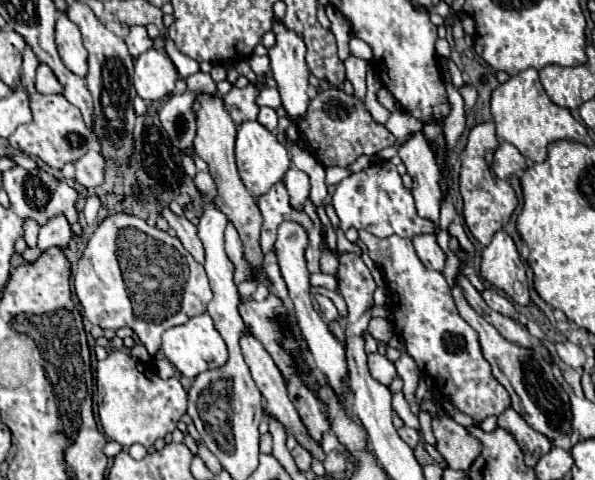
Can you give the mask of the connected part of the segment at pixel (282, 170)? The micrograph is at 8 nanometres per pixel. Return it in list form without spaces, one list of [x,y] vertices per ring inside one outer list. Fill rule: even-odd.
[[[246,121],[240,125],[236,135],[236,163],[240,171],[240,179],[246,185],[246,189],[254,197],[262,197],[268,193],[268,189],[276,183],[280,183],[290,167],[290,153],[288,149],[272,135],[266,127],[262,127],[258,121]]]

